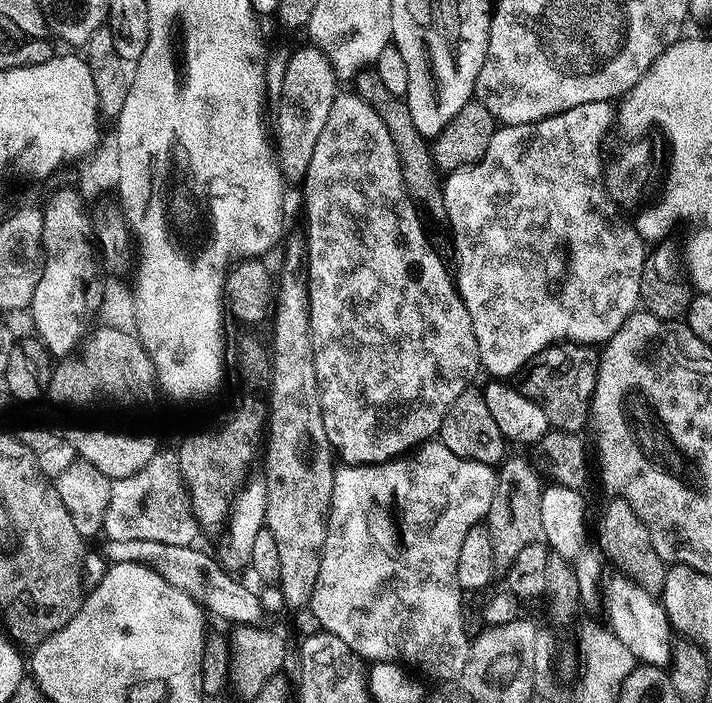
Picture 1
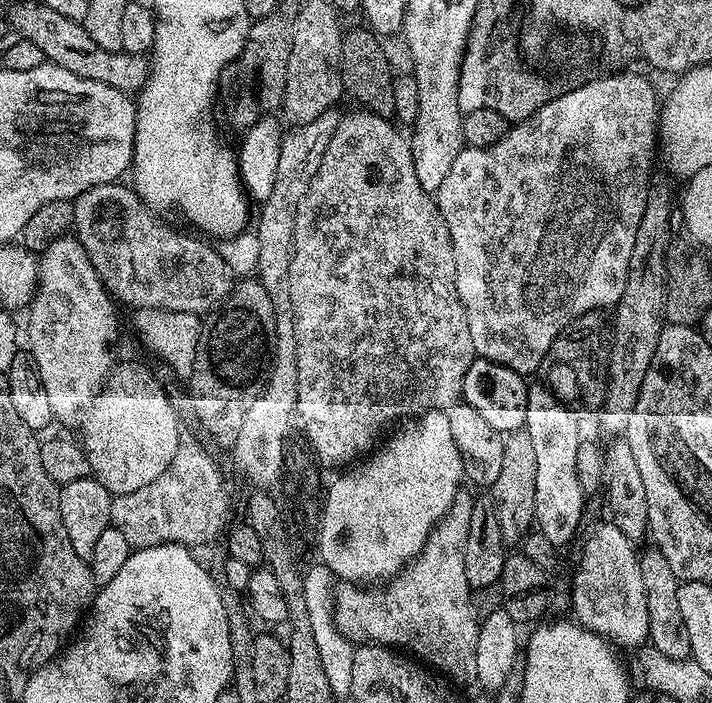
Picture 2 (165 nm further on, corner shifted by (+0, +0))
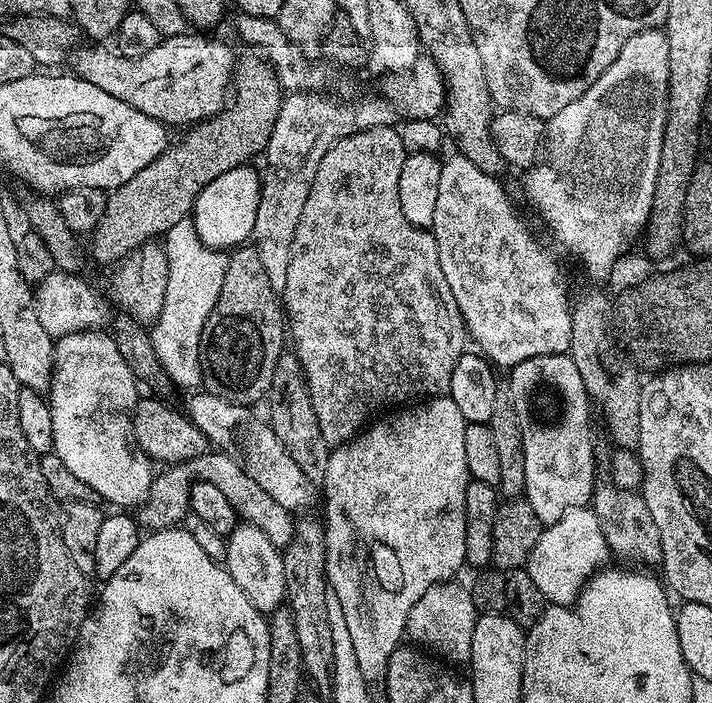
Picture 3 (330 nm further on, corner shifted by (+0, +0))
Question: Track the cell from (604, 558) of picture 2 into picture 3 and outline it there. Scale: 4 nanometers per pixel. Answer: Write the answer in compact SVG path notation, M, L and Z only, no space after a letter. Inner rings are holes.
M584 505L568 510L558 522L543 527L524 568L547 603L555 607L571 607L589 577L595 575L609 558L608 543L602 534L601 523L592 508Z

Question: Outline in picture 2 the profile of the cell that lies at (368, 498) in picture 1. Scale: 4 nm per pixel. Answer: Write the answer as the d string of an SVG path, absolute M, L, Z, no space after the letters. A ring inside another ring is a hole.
M457 494L444 519L432 529L420 555L399 576L391 577L381 592L372 592L376 590L347 582L341 583L335 589L335 617L338 630L357 645L387 644L419 658L445 677L453 676L458 683L472 686L476 684L478 674L480 625L478 616L472 613L474 592L466 582L466 534L470 534L470 510L474 500L464 495Z

